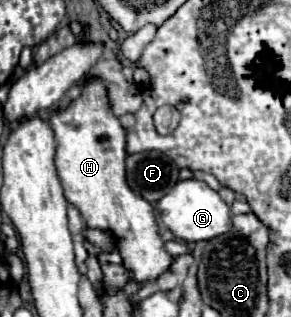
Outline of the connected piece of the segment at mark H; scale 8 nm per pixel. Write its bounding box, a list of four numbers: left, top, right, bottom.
[50,81,174,281]

